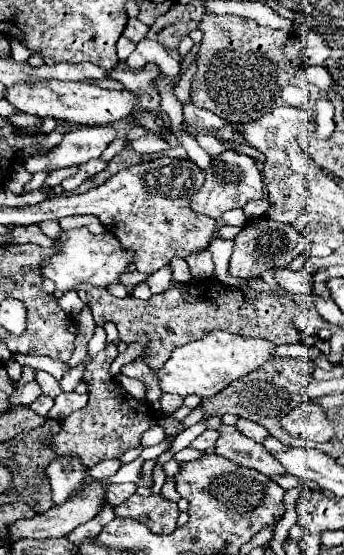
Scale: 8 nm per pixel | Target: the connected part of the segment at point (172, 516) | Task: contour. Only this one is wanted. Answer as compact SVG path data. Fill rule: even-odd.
M135 493L120 506L116 506L114 512L118 518L134 518L146 524L156 534L174 532L180 516L177 503L168 502L160 494L145 497Z

